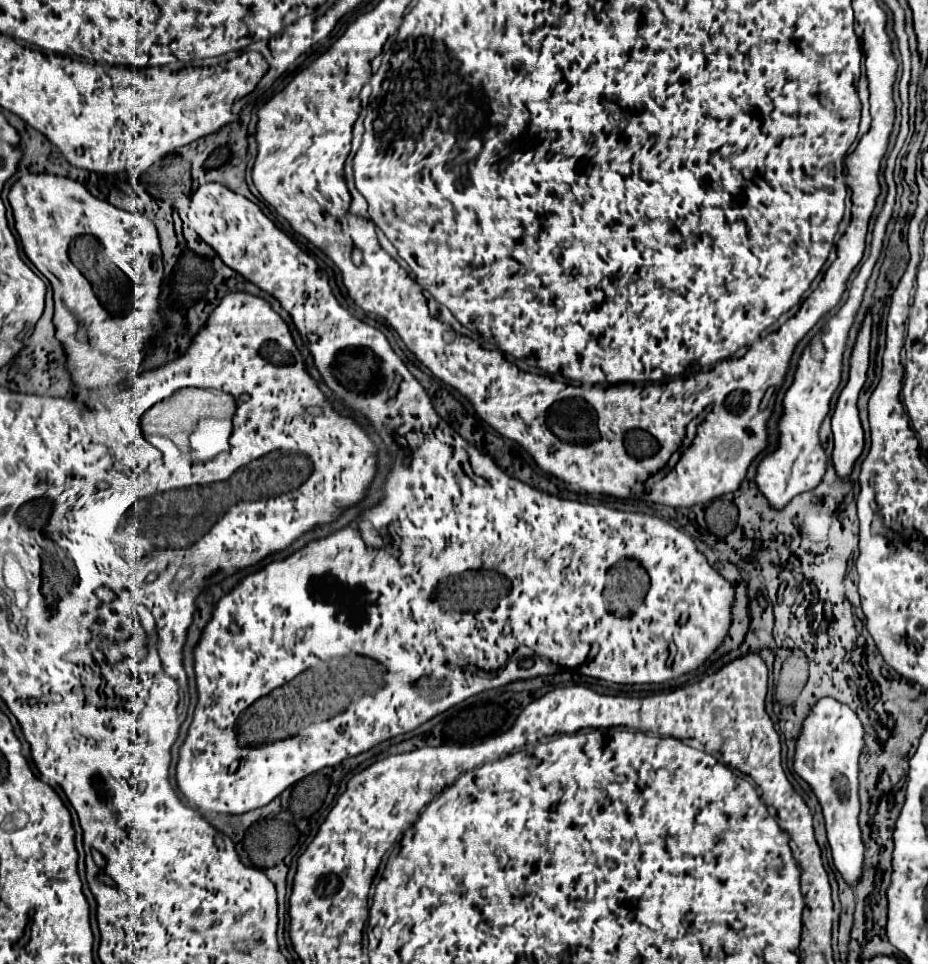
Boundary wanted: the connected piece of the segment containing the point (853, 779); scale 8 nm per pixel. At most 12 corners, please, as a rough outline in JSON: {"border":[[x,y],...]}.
{"border":[[814,703],[794,771],[822,805],[834,865],[862,877],[858,757],[864,727]]}

